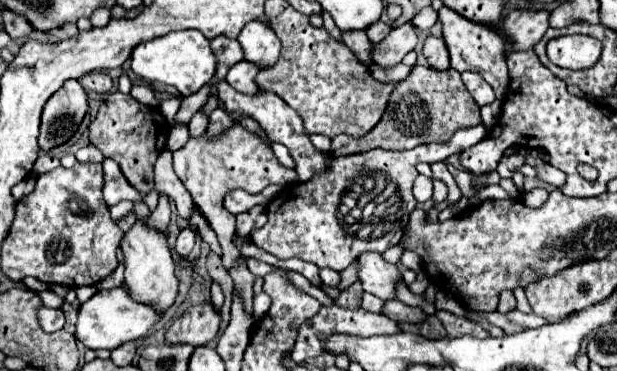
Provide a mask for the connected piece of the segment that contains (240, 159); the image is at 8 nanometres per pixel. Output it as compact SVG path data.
M234 124L234 128L230 128L224 136L216 140L208 140L206 136L190 138L184 148L174 152L174 172L178 174L186 190L192 194L194 204L216 232L224 250L224 264L228 264L230 260L236 262L236 258L240 256L240 250L232 244L232 238L236 234L236 218L222 206L224 196L234 188L244 188L248 194L260 194L270 184L288 186L300 183L298 174L294 170L284 168L266 142L262 142L256 134L244 130L240 124Z

